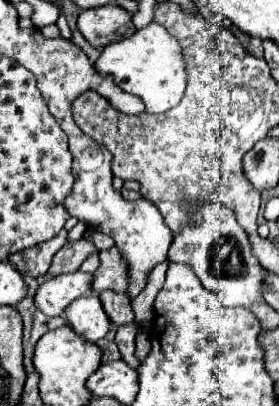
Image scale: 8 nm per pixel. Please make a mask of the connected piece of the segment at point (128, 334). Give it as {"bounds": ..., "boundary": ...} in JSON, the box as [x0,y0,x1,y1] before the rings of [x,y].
{"bounds":[115,323,141,369],"boundary":[[[129,323],[129,325],[123,325],[121,329],[117,329],[117,335],[115,335],[115,341],[117,341],[117,347],[121,351],[121,359],[133,367],[133,369],[139,369],[141,361],[135,357],[135,349],[133,349],[133,341],[135,341],[135,323]]]}

